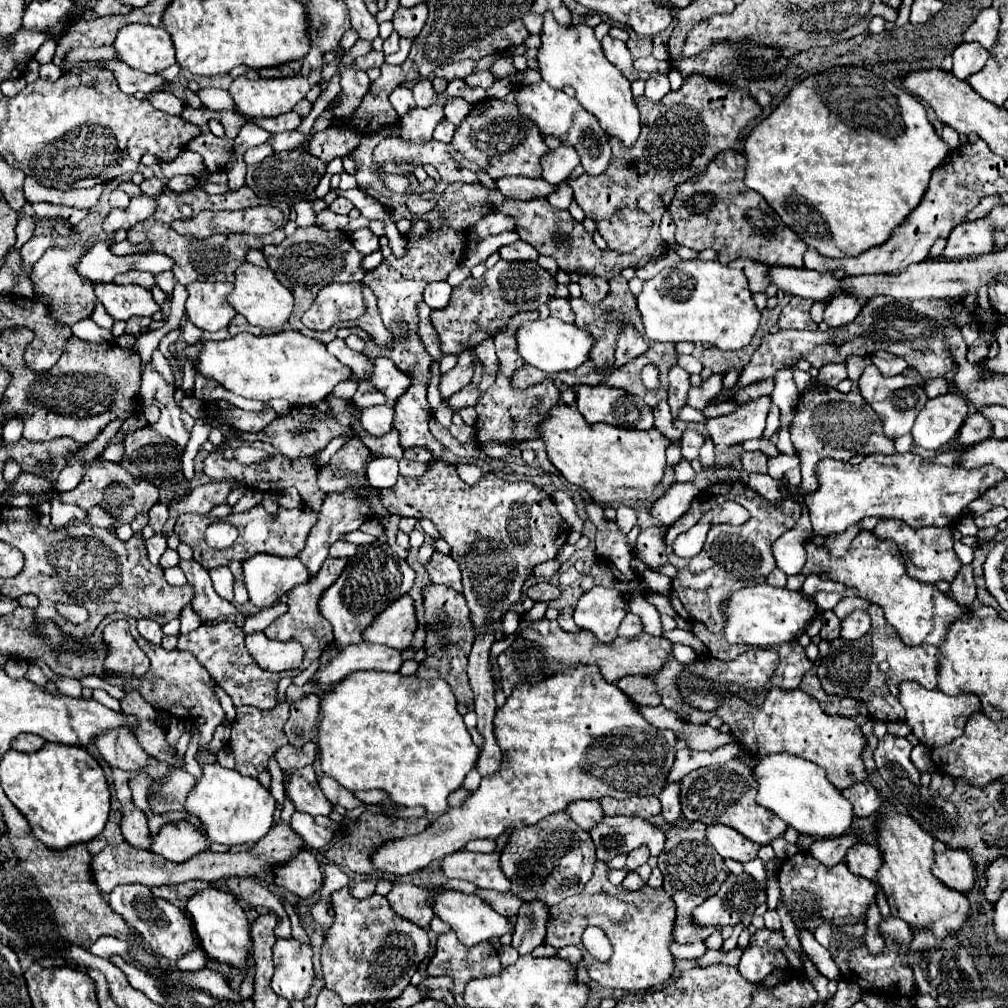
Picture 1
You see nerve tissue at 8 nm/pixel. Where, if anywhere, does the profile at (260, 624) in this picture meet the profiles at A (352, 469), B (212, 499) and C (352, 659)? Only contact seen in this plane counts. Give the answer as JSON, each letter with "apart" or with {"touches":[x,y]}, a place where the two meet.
{"A":"apart","B":"apart","C":"apart"}

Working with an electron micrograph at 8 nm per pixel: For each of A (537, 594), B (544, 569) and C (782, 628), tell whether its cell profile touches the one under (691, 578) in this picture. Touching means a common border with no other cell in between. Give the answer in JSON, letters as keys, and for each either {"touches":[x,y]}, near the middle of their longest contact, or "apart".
{"A":"apart","B":"apart","C":{"touches":[730,597]}}

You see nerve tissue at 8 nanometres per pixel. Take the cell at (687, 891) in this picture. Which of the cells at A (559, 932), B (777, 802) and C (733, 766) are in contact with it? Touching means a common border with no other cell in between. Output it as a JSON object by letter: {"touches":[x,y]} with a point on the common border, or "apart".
{"A":{"touches":[675,911]},"B":"apart","C":{"touches":[702,822]}}

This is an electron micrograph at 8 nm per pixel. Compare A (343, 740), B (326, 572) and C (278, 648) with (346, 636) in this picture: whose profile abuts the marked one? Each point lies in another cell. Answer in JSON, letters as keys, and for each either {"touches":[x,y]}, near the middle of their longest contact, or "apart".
{"A":"apart","B":{"touches":[320,599]},"C":"apart"}

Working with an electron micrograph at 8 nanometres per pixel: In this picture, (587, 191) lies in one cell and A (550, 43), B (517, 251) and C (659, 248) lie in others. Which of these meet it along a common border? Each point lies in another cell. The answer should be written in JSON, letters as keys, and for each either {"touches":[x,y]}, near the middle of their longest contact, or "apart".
{"A":{"touches":[639,132]},"B":"apart","C":{"touches":[646,214]}}

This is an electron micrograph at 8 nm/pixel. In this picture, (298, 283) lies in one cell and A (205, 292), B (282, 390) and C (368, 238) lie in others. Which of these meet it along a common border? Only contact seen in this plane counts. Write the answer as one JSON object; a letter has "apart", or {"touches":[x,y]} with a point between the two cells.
{"A":"apart","B":{"touches":[297,330]},"C":{"touches":[354,246]}}

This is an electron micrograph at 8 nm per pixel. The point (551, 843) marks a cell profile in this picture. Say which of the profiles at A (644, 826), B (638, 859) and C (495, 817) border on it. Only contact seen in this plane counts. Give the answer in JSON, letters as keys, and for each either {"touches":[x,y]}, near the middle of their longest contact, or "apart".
{"A":{"touches":[594,846]},"B":"apart","C":{"touches":[540,820]}}

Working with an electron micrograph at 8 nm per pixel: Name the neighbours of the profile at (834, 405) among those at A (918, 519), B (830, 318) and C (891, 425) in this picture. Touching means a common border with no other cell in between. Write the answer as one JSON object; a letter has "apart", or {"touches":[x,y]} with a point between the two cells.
{"A":{"touches":[815,472]},"B":"apart","C":{"touches":[876,414]}}

